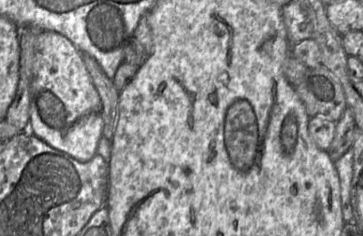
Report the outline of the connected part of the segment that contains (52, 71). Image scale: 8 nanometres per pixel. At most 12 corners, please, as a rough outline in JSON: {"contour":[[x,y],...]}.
{"contour":[[40,31],[28,130],[78,161],[103,136],[81,51]]}

